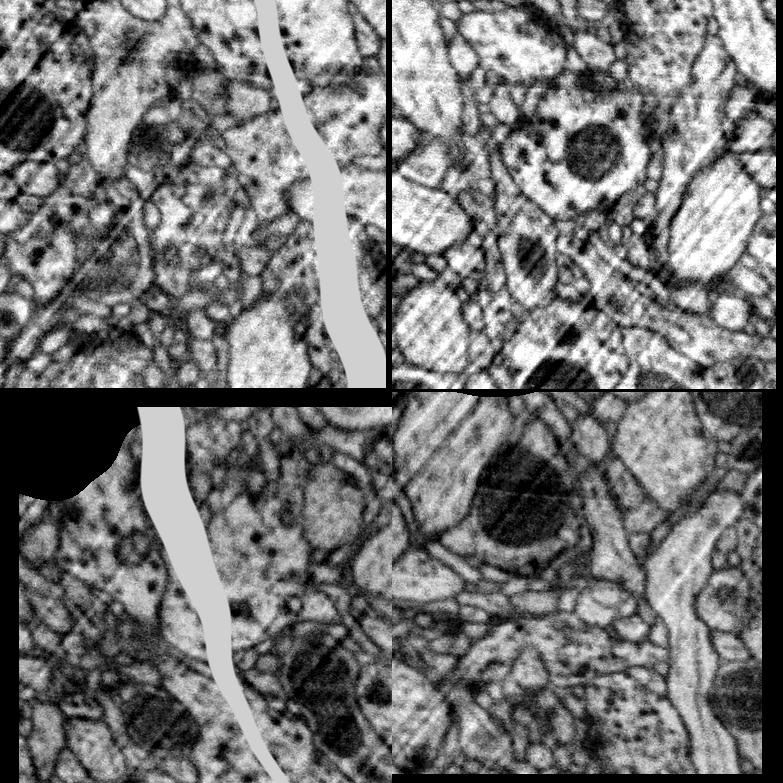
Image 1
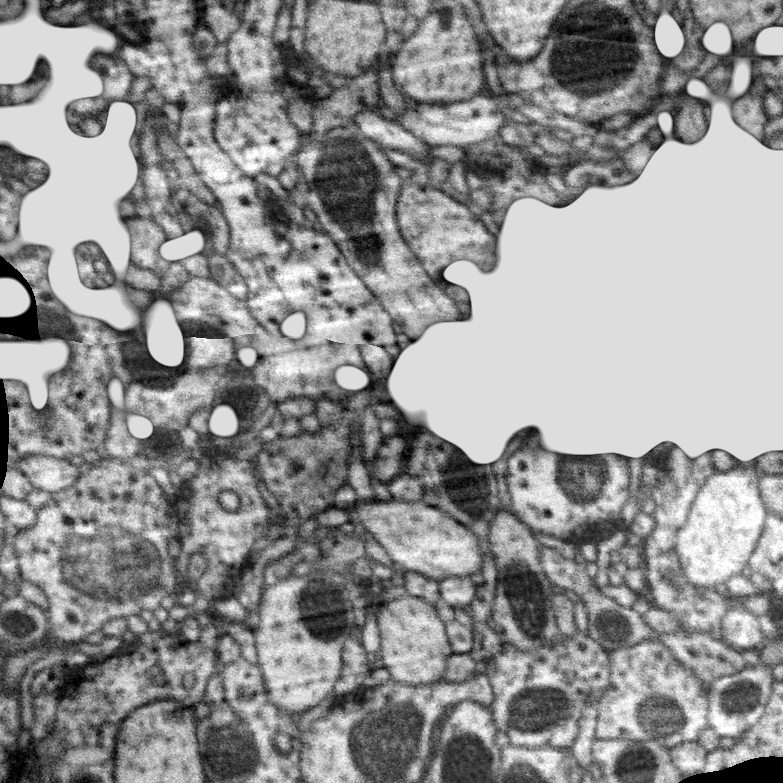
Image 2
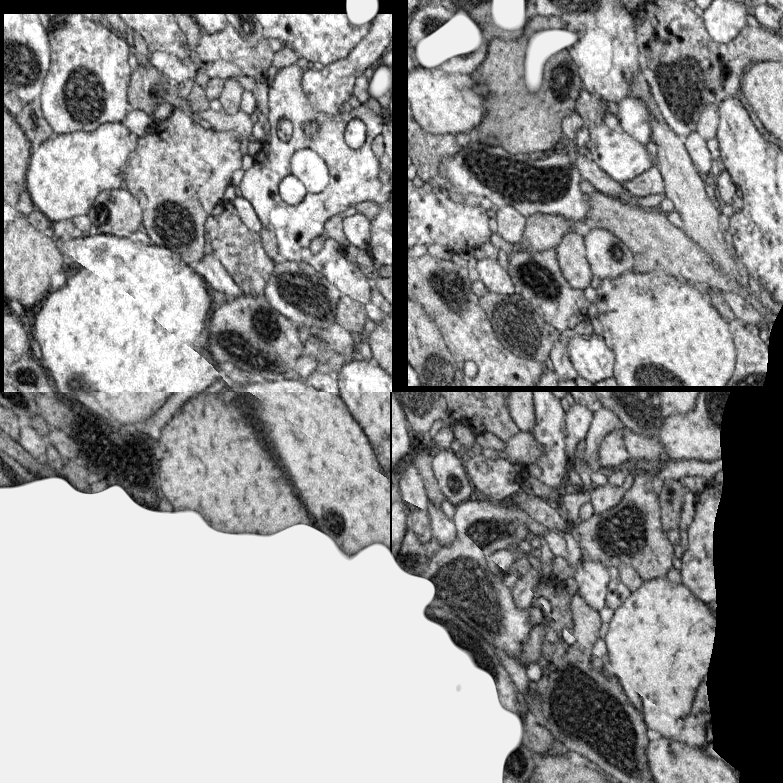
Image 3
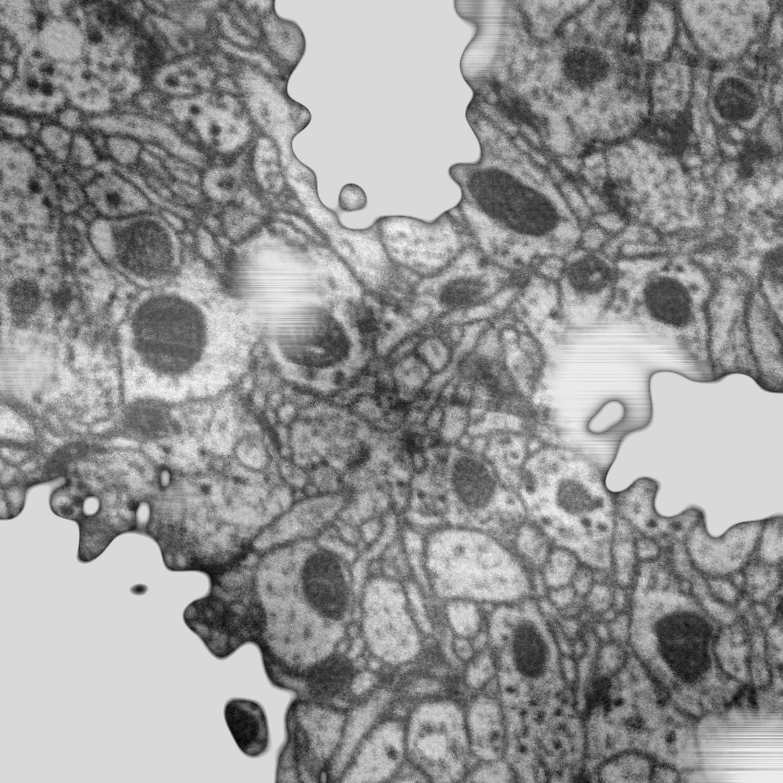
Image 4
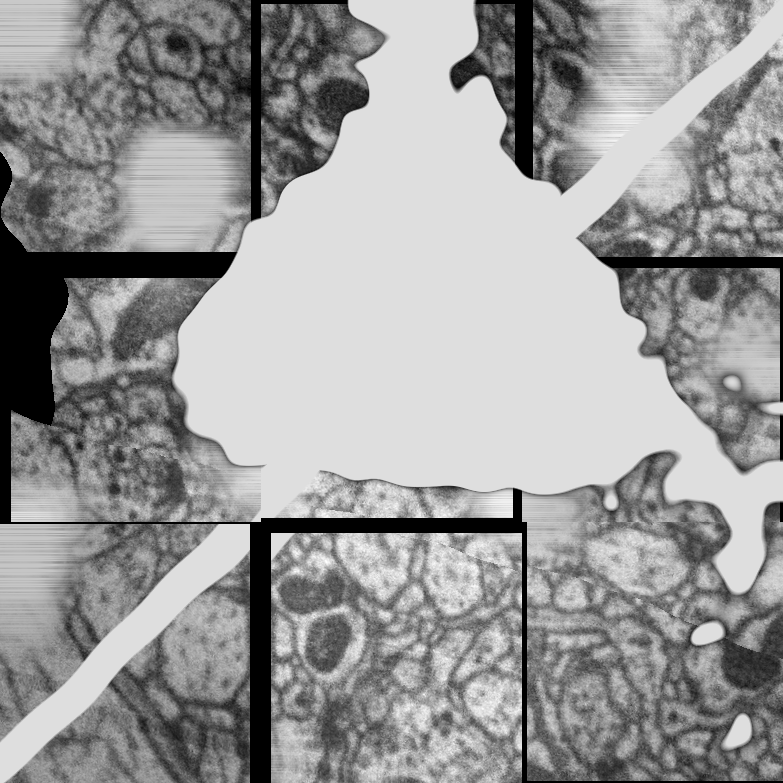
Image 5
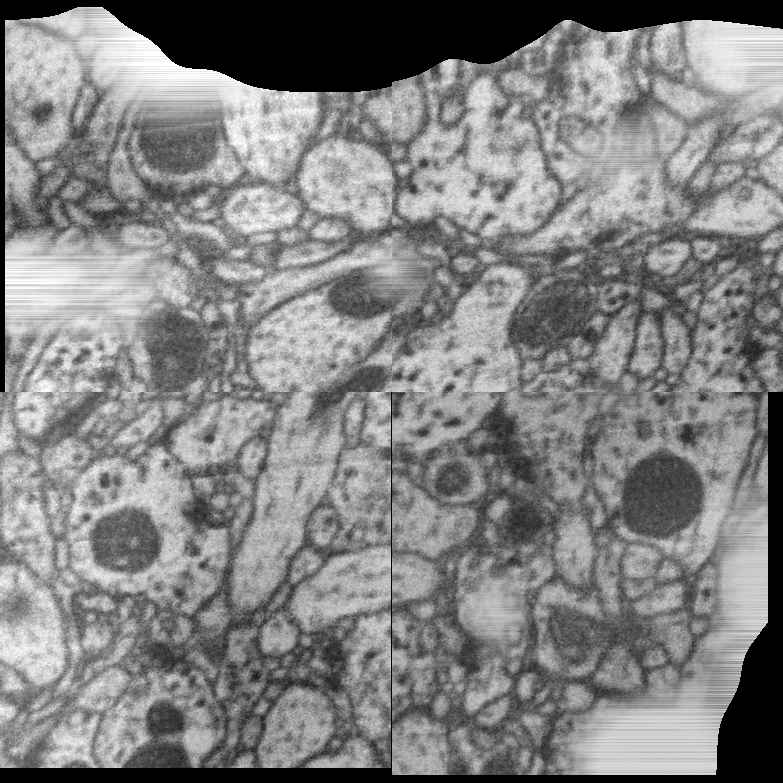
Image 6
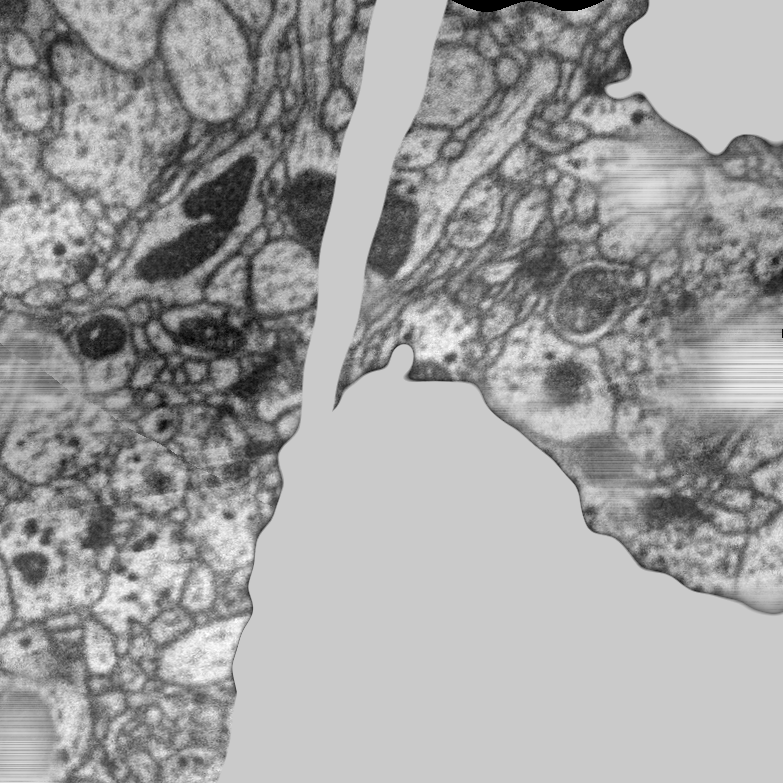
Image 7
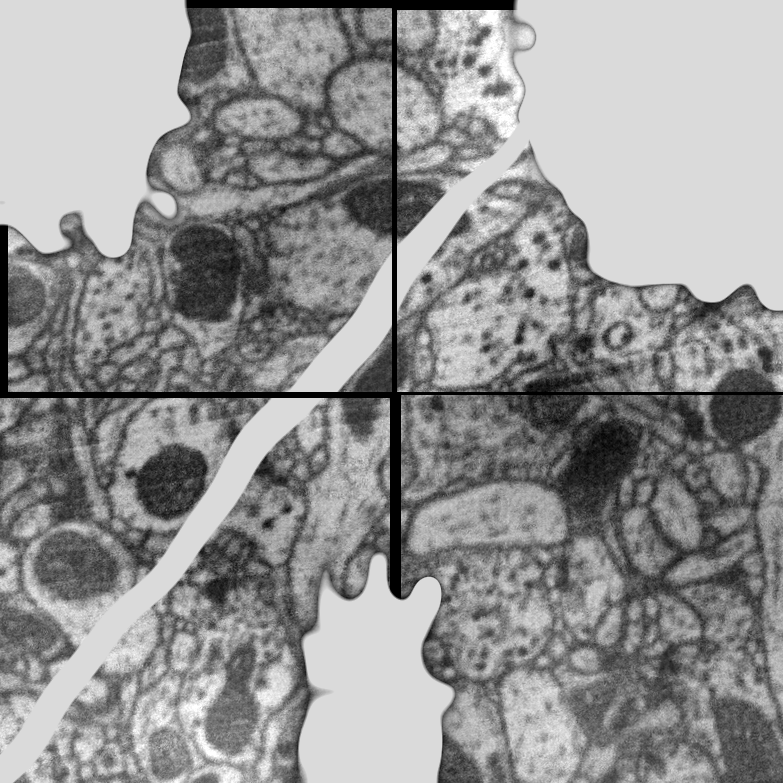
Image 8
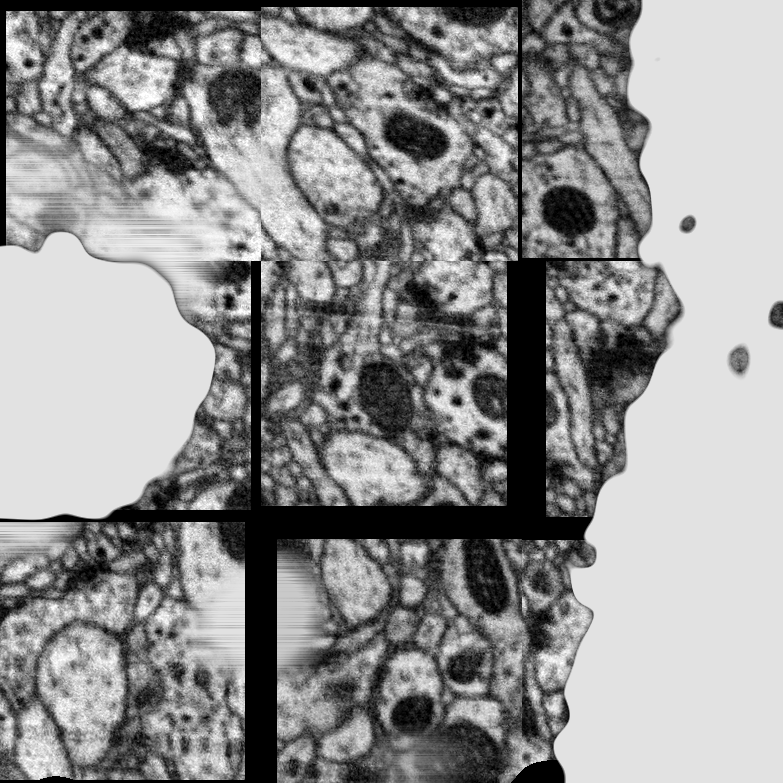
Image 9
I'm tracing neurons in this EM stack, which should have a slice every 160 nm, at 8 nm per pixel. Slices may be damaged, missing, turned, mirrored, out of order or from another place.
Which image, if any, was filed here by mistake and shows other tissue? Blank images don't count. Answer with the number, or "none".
3

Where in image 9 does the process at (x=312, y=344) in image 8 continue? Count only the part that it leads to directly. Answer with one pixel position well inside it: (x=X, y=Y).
(x=455, y=280)

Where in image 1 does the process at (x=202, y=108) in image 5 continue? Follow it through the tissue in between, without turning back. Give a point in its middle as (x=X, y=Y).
(x=90, y=740)

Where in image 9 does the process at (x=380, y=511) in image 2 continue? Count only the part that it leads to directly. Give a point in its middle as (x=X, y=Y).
(x=373, y=472)

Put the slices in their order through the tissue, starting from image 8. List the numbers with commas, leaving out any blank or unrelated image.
8, 6, 1, 2, 9, 4, 7, 5

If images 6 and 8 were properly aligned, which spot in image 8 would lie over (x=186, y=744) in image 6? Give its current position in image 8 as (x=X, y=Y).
(x=265, y=697)

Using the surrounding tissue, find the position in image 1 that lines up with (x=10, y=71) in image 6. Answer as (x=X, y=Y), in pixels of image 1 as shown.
(x=688, y=434)

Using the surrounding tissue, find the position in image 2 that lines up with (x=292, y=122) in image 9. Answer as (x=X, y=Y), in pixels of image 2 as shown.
(x=406, y=186)

